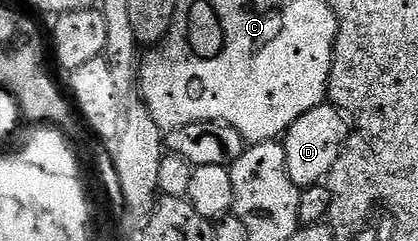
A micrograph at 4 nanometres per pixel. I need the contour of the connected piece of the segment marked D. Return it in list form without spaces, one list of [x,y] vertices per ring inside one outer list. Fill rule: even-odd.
[[[324,102],[321,106],[309,110],[309,114],[301,114],[301,118],[297,118],[297,122],[287,128],[281,140],[289,178],[293,178],[293,182],[301,190],[324,183],[343,152],[348,135],[348,117],[330,102]]]

